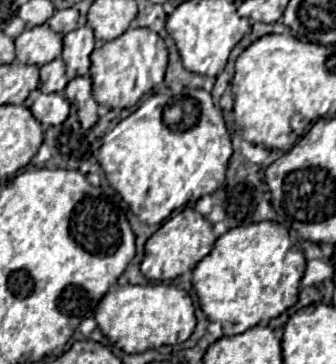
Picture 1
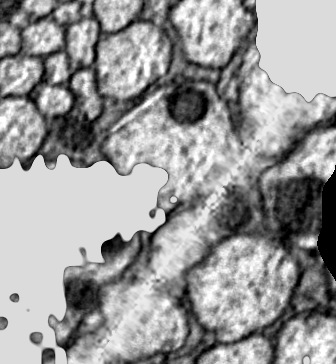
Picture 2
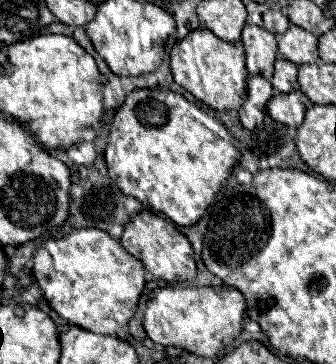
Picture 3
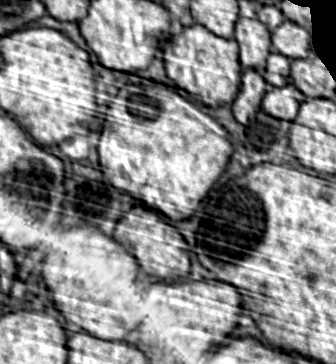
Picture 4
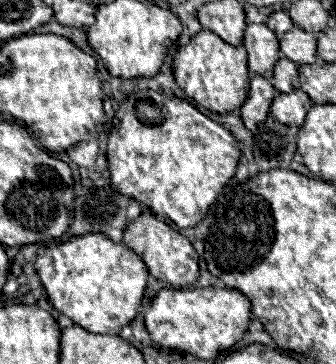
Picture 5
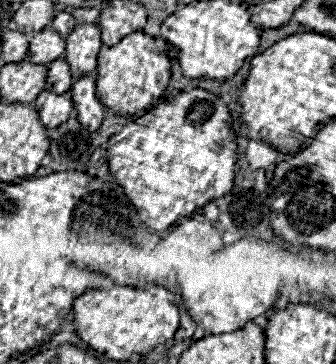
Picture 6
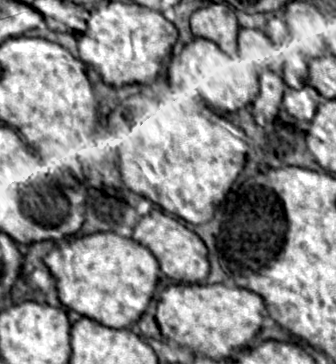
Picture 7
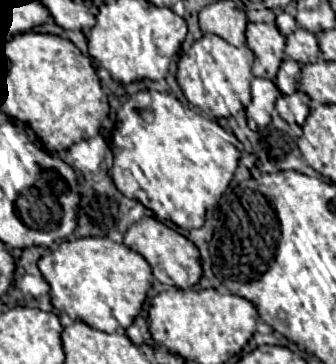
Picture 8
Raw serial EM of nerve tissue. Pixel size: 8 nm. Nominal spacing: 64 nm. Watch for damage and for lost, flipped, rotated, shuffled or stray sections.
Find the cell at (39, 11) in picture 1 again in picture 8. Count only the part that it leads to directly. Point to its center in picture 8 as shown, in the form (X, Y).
(314, 13)

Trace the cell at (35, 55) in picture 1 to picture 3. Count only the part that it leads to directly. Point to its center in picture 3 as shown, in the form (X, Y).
(301, 47)

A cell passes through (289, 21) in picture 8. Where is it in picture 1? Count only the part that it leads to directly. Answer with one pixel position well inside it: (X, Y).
(65, 20)

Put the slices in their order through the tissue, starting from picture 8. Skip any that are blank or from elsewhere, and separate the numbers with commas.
8, 7, 6, 5, 4, 3, 2, 1

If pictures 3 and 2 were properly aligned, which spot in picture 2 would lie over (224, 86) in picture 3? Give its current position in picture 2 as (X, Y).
(116, 78)

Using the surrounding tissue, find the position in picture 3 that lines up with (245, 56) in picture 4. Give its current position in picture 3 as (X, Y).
(252, 62)

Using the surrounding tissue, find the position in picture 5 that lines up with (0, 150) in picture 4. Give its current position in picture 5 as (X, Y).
(8, 155)

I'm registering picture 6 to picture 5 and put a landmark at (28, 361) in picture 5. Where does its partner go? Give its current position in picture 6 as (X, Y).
(297, 361)

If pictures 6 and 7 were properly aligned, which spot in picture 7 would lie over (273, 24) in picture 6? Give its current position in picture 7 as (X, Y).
(63, 29)

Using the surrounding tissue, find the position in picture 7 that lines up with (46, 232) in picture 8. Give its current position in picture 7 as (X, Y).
(55, 227)

